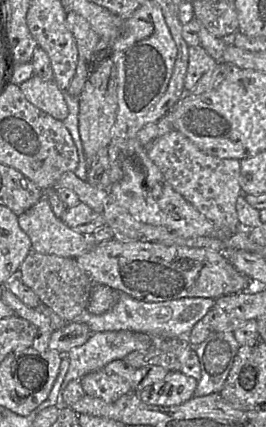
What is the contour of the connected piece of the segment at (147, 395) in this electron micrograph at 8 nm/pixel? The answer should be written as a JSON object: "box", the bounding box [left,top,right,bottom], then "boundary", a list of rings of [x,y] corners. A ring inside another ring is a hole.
{"box":[138,371,196,406],"boundary":[[[169,371],[160,381],[138,391],[140,399],[149,405],[175,406],[194,397],[196,378],[180,371]]]}

